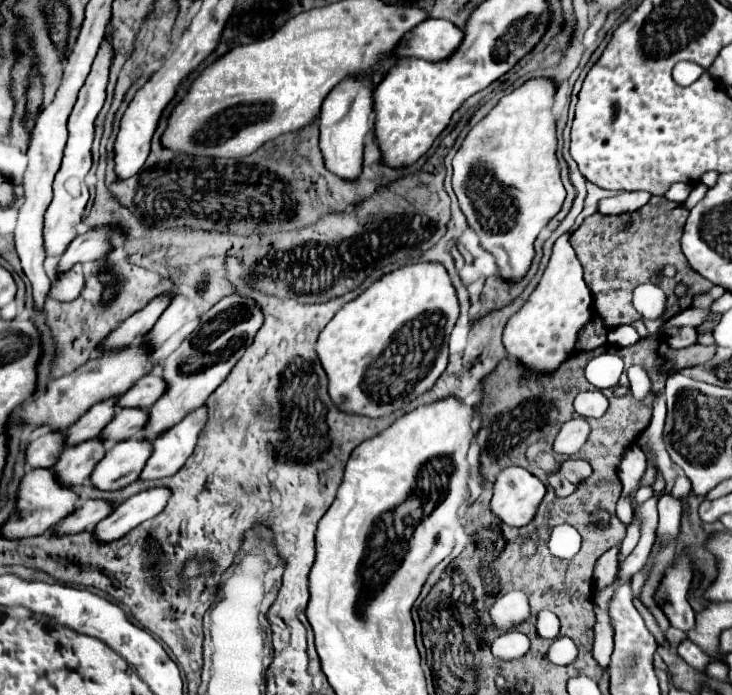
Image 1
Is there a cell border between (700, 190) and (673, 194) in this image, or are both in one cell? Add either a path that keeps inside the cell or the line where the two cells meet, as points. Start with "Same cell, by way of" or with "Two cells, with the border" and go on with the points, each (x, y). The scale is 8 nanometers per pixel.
Two cells, with the border (683, 204), (684, 201), (686, 201), (686, 199), (688, 198), (688, 195), (690, 195), (690, 193), (692, 192), (693, 184)

